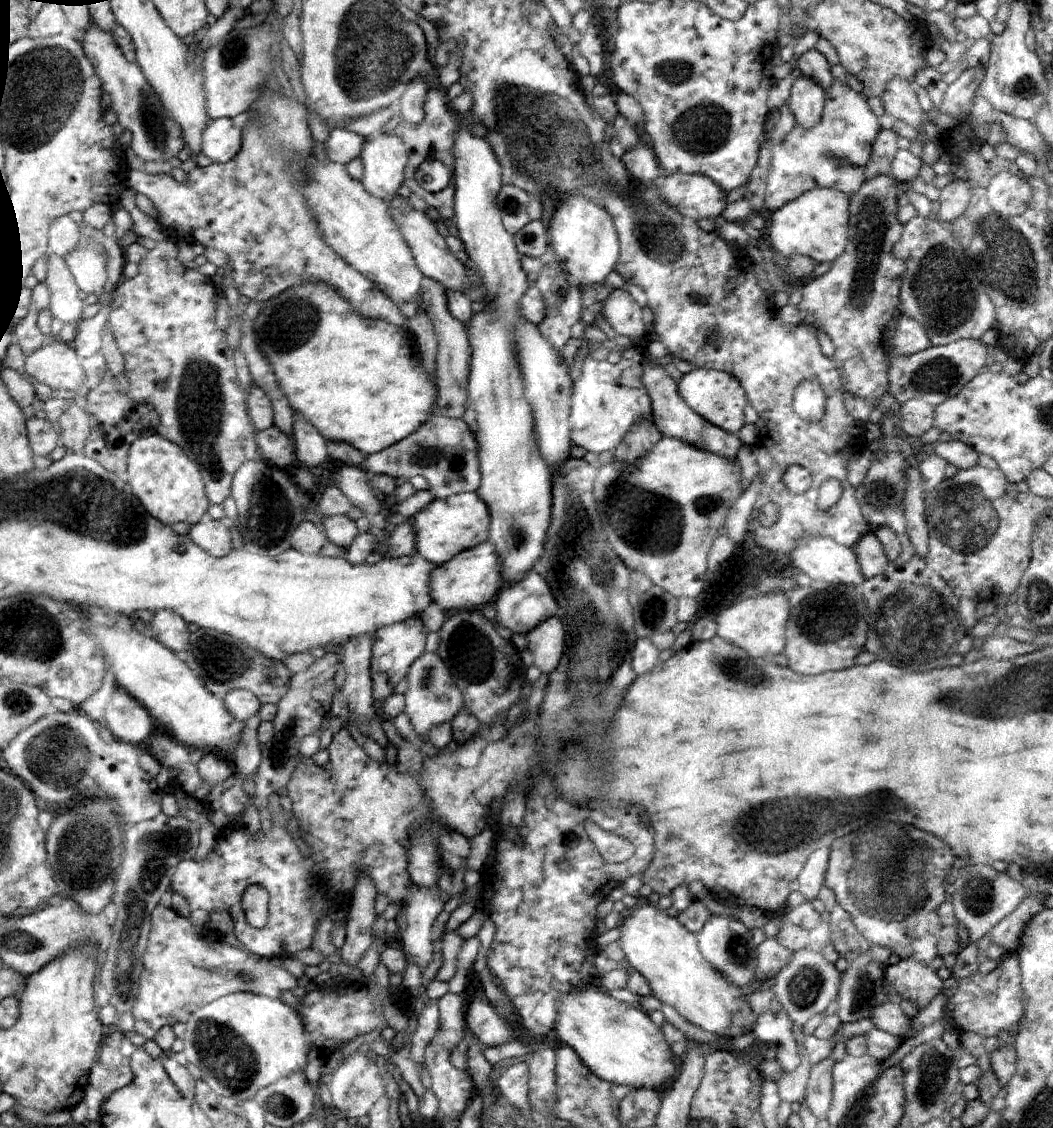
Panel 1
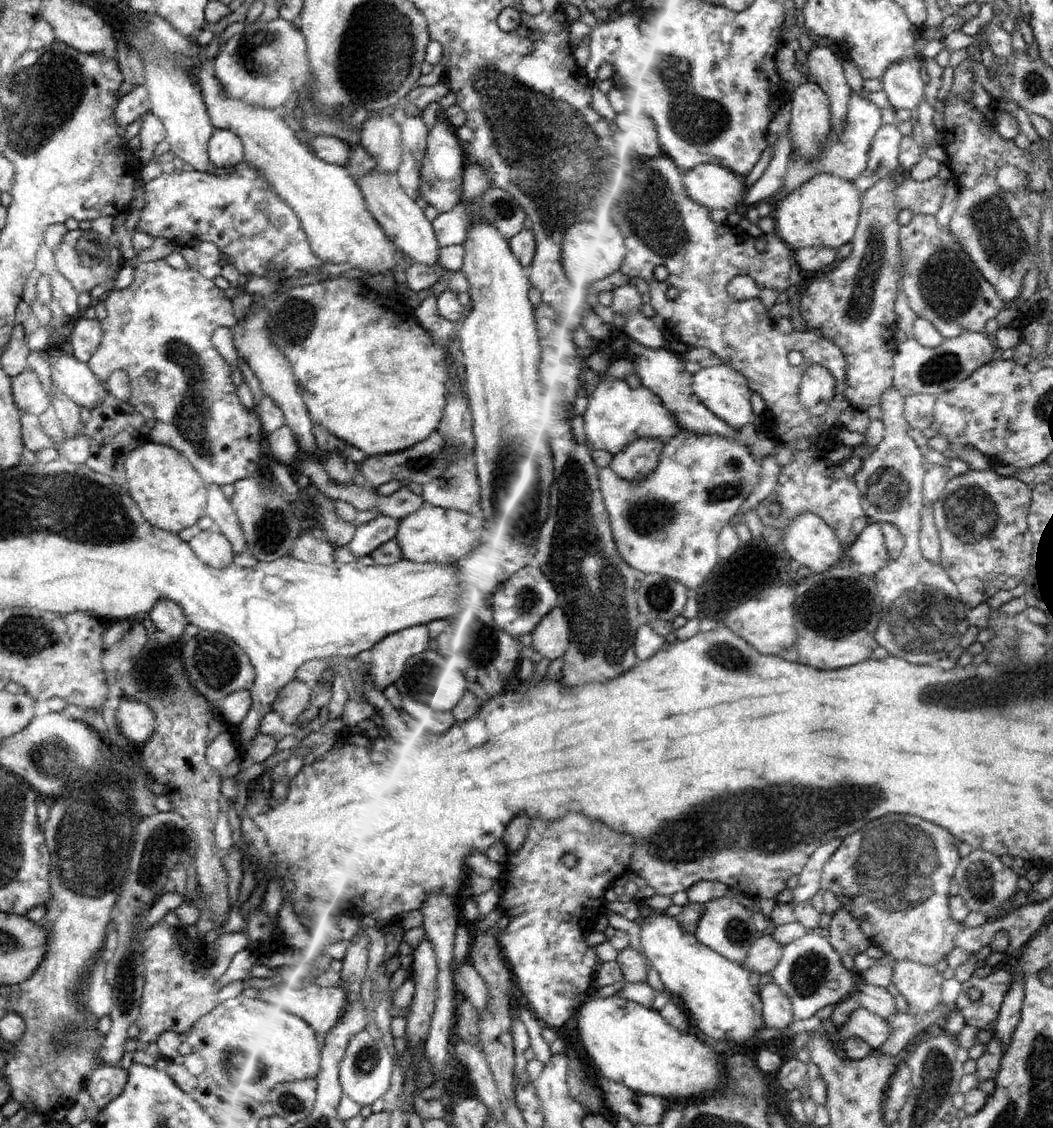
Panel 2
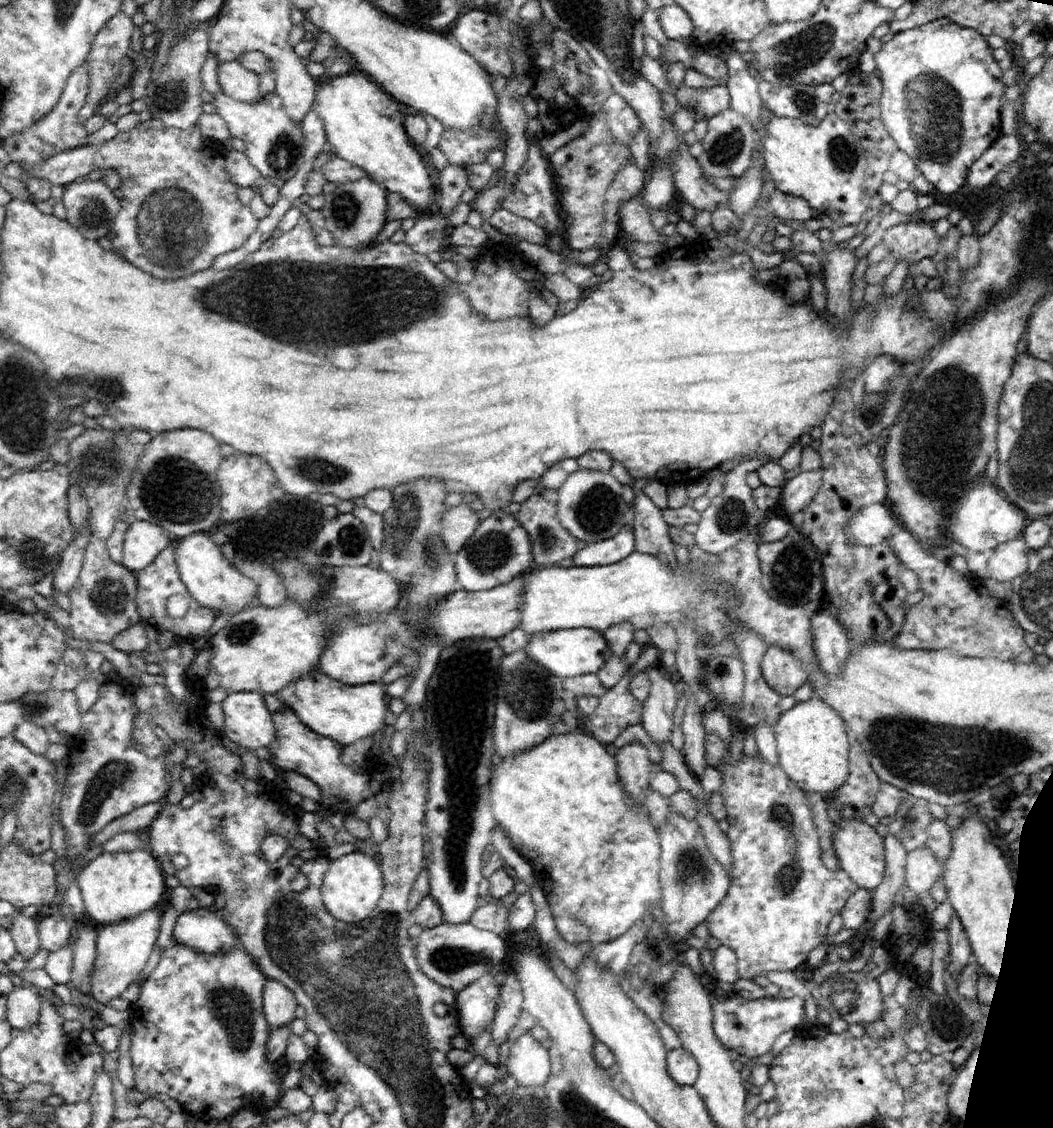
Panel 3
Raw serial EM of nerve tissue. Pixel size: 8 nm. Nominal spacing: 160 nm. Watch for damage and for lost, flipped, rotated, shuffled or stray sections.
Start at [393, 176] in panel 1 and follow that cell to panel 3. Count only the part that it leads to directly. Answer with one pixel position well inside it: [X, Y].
[529, 1063]

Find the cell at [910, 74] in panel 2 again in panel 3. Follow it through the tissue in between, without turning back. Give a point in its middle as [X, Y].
[22, 1008]

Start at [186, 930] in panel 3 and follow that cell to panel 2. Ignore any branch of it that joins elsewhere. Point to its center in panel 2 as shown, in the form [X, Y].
[713, 187]

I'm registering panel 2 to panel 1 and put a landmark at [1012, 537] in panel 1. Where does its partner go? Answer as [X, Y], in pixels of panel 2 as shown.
[1014, 531]

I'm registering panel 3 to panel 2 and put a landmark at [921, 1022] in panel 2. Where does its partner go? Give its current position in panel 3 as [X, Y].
[180, 69]

